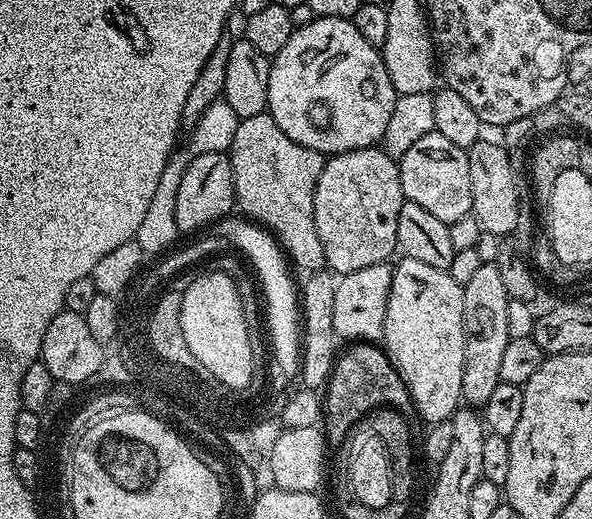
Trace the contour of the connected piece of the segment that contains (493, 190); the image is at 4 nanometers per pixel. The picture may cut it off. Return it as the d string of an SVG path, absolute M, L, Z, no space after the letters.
M480 140L467 151L471 213L479 222L480 231L500 236L514 235L519 226L519 190L515 187L515 170L511 167L512 151L502 141Z

